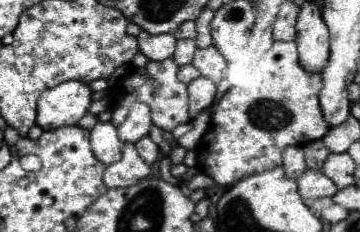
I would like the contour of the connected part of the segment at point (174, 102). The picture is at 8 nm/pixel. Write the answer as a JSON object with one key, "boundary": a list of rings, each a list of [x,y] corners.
{"boundary":[[[165,59],[165,61],[159,61],[159,63],[157,61],[149,61],[145,67],[135,69],[131,75],[127,75],[121,81],[119,93],[123,95],[123,99],[129,97],[131,101],[147,103],[149,109],[151,109],[153,125],[157,125],[163,131],[173,131],[177,125],[189,121],[187,85],[177,79],[177,71],[179,71],[179,67],[175,65],[173,59]]]}

